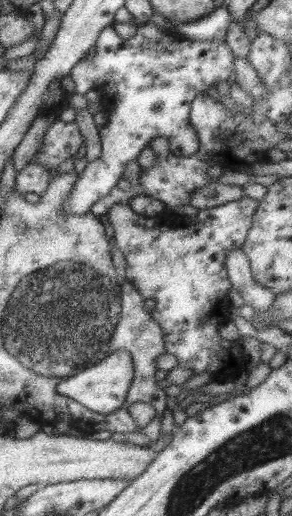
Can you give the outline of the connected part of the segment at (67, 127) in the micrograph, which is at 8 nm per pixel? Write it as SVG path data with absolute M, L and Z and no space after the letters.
M57 117L42 135L39 151L29 162L38 163L46 167L50 174L55 174L58 164L76 154L82 140L78 125L74 121L62 122Z

